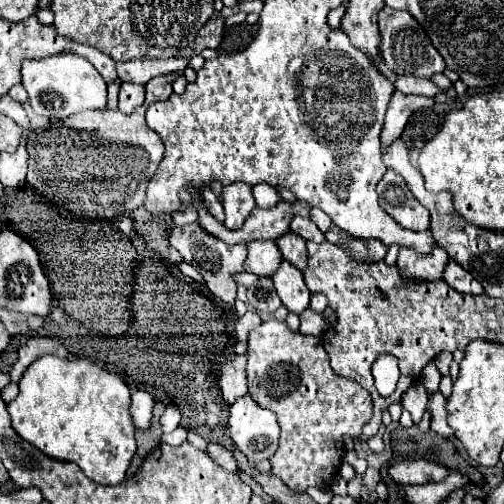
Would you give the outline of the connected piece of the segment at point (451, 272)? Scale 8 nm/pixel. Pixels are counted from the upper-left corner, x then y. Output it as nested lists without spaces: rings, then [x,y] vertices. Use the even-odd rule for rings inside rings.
[[[450,259],[444,269],[444,281],[448,283],[448,287],[460,293],[470,293],[470,295],[482,293],[482,285],[466,269],[462,269],[454,259]]]

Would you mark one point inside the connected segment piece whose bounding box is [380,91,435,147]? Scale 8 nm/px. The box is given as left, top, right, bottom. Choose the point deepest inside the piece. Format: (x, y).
(401, 106)

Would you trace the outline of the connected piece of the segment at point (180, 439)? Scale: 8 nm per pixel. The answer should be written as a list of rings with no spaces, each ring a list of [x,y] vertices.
[[[179,426],[176,428],[175,433],[164,433],[160,435],[160,443],[166,443],[166,445],[172,445],[172,447],[178,447],[186,441],[186,430]]]

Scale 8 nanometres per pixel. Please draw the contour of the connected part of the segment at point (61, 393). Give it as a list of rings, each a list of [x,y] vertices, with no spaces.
[[[42,355],[24,371],[20,379],[20,393],[12,403],[8,403],[8,413],[14,431],[22,439],[28,439],[44,455],[58,461],[76,463],[86,473],[86,477],[100,485],[118,485],[124,481],[130,461],[136,453],[136,427],[128,415],[128,405],[130,389],[118,375],[104,371],[88,359],[70,361],[56,355]]]

